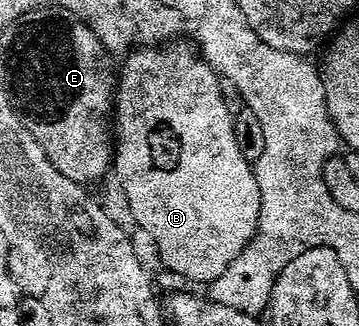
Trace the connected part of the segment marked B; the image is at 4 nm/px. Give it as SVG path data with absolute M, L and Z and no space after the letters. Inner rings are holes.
M178 40L165 48L138 48L125 59L126 67L121 67L116 91L116 149L114 152L113 173L118 173L118 182L126 193L126 202L130 205L130 214L142 225L142 230L158 245L158 254L162 262L174 274L187 278L190 282L206 282L212 284L248 248L248 244L256 236L258 221L262 211L262 197L258 181L254 175L254 166L244 156L240 156L240 148L236 145L234 116L228 114L224 104L218 74L208 65L205 58L189 41Z

